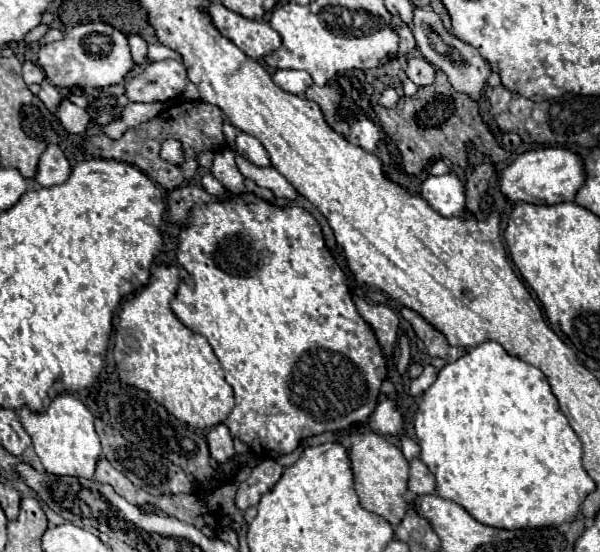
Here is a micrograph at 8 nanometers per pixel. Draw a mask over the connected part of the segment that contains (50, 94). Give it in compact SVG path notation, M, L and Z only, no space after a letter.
M45 78L43 82L41 82L41 90L39 90L39 94L37 94L41 100L43 100L43 104L55 114L57 112L57 106L59 106L59 100L61 100L61 94L59 94L59 90Z

